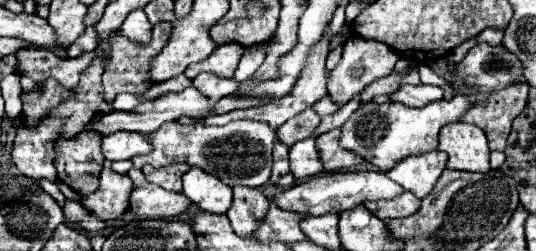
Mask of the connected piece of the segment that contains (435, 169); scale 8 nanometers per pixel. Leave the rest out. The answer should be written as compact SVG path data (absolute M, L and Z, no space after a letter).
M438 150L412 154L396 162L386 174L400 186L404 186L408 192L416 194L418 198L424 198L424 194L428 194L434 188L436 180L446 168L446 160L448 156Z

